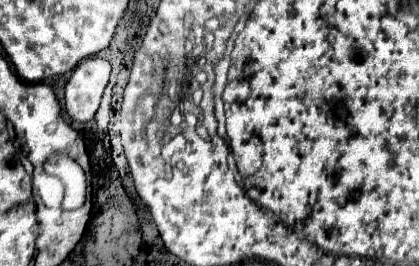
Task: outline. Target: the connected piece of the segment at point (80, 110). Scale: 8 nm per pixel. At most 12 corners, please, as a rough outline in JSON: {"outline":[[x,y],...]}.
{"outline":[[101,54],[77,64],[65,86],[73,120],[95,116],[111,64]]}

